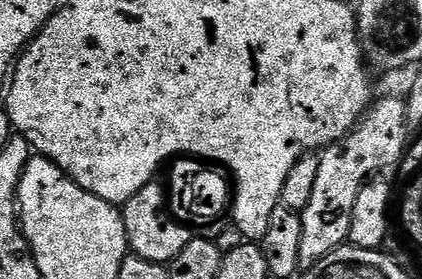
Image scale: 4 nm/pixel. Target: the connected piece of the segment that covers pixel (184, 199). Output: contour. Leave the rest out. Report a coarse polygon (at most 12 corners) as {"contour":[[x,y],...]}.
{"contour":[[181,156],[169,168],[173,221],[198,233],[230,225],[224,165]]}

